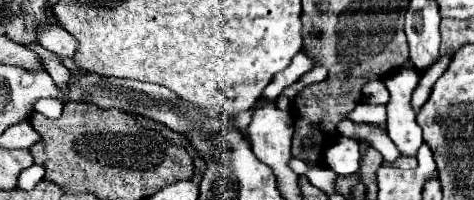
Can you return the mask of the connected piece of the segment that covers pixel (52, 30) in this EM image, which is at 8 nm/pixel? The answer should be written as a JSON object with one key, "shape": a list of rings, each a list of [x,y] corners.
{"shape":[[[48,25],[48,29],[40,29],[40,37],[38,37],[38,43],[56,53],[58,57],[74,57],[76,49],[78,49],[78,41],[66,31],[62,29],[60,25]]]}

